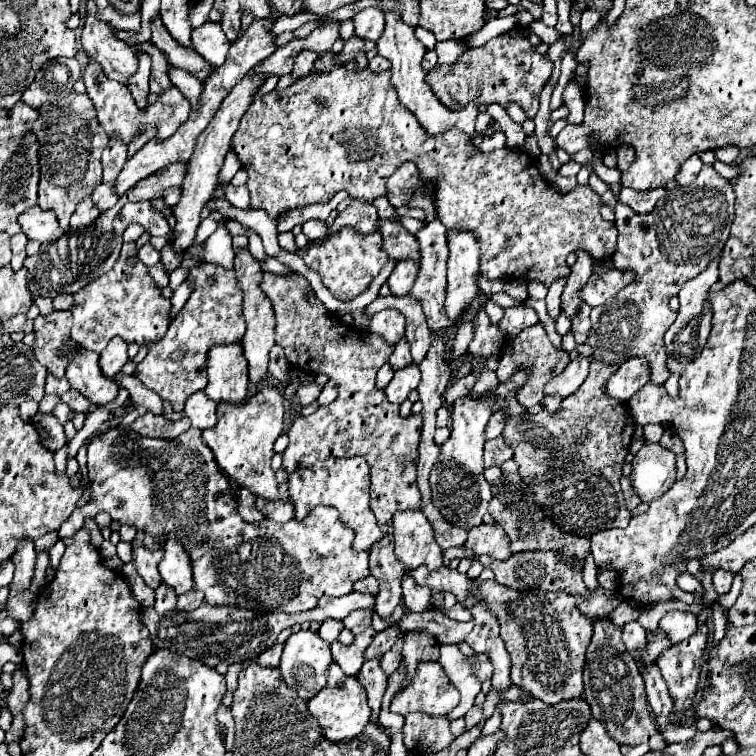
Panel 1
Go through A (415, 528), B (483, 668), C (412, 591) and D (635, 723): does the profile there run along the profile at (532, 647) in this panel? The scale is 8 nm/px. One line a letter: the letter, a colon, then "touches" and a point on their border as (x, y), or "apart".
A: touches (425, 567)
B: apart
C: touches (419, 583)
D: touches (585, 660)

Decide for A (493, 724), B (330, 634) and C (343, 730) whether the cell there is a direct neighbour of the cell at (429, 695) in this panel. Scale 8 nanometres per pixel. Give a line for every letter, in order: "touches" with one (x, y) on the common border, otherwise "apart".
A: apart
B: apart
C: apart

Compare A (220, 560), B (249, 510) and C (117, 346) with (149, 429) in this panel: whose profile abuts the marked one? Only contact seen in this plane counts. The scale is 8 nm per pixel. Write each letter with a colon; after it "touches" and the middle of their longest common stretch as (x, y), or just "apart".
A: touches (159, 438)
B: apart
C: apart

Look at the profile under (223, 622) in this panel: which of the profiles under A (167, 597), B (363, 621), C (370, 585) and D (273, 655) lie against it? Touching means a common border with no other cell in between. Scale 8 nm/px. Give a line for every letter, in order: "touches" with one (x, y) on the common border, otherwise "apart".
A: touches (163, 613)
B: touches (357, 609)
C: touches (364, 592)
D: touches (264, 651)

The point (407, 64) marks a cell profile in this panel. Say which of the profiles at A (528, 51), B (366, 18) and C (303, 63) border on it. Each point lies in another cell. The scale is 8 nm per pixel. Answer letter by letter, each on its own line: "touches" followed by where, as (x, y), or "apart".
A: touches (440, 101)
B: touches (385, 21)
C: apart

